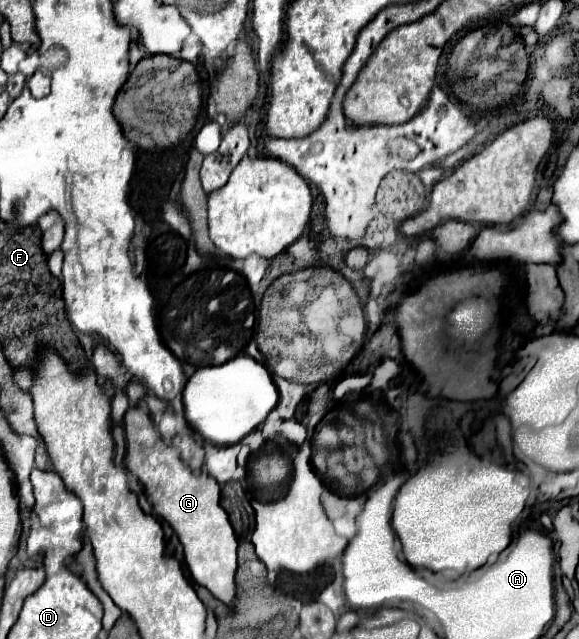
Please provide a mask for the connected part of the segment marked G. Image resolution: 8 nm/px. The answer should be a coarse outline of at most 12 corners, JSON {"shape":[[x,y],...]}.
{"shape":[[127,409],[127,469],[177,533],[197,585],[233,607],[237,535],[221,487],[149,411]]}

